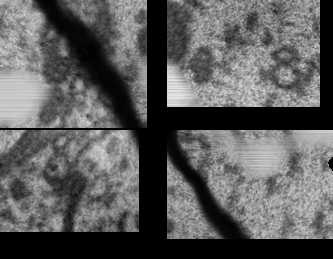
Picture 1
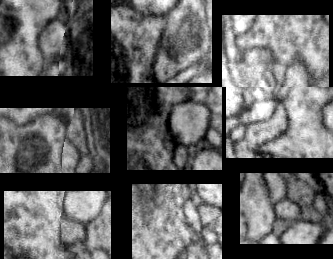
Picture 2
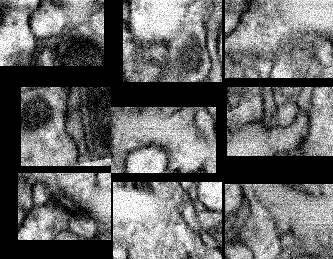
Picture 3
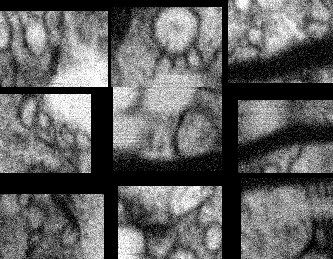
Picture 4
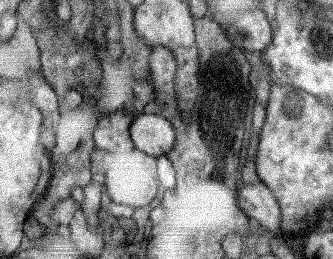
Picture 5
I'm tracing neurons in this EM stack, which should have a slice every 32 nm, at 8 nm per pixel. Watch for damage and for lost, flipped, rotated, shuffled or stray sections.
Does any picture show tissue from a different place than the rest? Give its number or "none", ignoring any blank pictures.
1

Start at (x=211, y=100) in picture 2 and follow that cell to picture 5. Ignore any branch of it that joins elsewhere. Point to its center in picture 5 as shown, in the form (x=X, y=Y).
(x=111, y=133)

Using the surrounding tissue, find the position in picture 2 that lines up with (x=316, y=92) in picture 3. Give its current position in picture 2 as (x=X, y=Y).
(x=296, y=87)

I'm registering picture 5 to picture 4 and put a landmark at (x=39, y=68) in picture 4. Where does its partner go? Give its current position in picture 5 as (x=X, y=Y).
(x=66, y=163)

